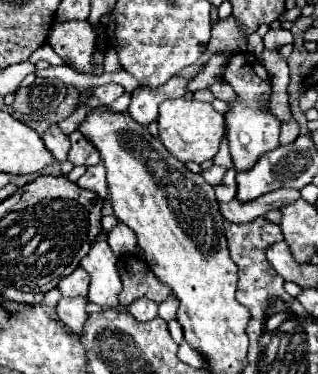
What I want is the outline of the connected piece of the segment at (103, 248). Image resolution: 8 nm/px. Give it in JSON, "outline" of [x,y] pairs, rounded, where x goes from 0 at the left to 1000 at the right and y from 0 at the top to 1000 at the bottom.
{"outline":[[[302,639],[283,660],[283,676],[252,698],[252,714],[283,735],[277,805],[314,816],[321,826],[377,821],[371,783],[384,778],[384,751],[365,703],[371,687],[327,639]]]}

